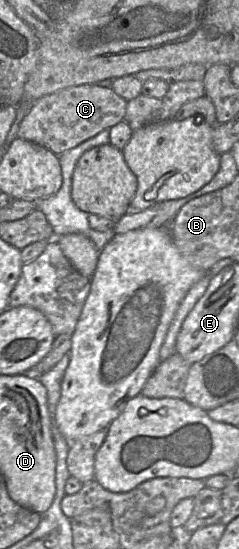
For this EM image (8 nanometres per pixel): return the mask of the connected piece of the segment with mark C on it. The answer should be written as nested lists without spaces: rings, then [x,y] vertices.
[[[95,84],[67,87],[37,100],[20,123],[18,136],[60,155],[124,121],[127,103],[112,88]]]

